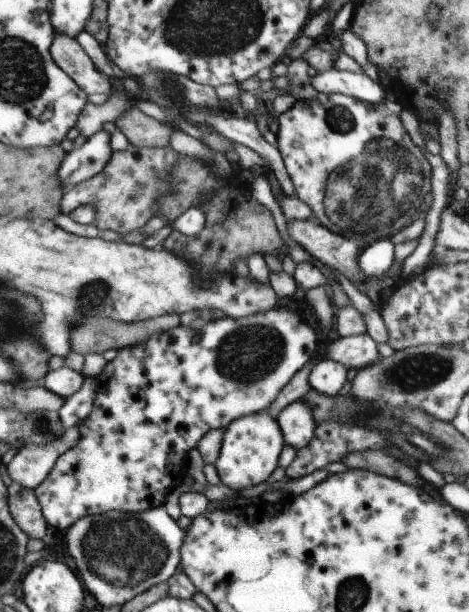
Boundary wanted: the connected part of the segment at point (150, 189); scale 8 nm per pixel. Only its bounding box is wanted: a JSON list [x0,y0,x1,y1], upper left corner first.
[61,144,177,234]

